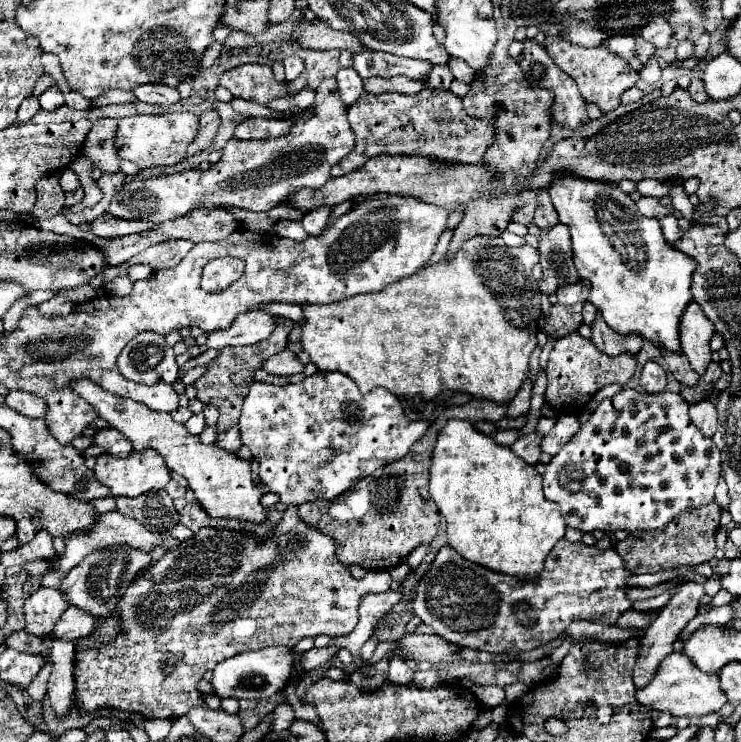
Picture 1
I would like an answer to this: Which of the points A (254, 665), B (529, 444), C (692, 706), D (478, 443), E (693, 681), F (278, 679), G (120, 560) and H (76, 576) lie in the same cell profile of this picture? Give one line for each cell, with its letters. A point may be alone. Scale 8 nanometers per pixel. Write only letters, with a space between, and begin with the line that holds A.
A F
B
C E
D
G H

